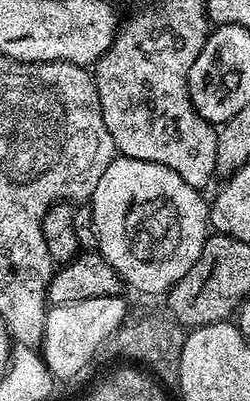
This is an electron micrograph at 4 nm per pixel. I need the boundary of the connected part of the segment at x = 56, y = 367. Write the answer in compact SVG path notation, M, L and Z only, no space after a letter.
M102 296L77 300L74 304L49 305L44 339L40 341L39 349L54 379L72 378L91 364L92 357L102 350L109 336L129 317L130 310L124 301L123 297Z

